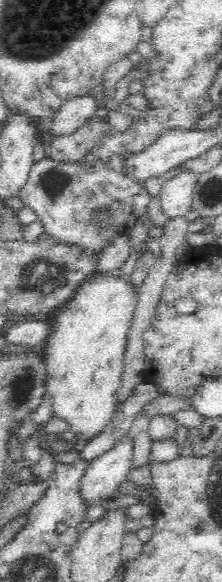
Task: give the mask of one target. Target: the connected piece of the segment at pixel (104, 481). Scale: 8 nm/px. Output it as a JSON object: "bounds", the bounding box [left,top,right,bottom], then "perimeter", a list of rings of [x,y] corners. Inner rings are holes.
{"bounds":[80,437,133,504],"perimeter":[[[123,437],[110,450],[88,462],[80,480],[83,498],[92,504],[97,499],[116,496],[119,485],[128,479],[132,460],[133,440]]]}

